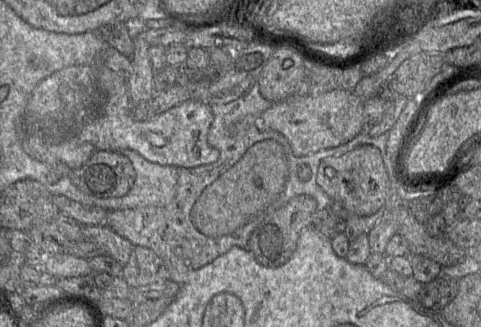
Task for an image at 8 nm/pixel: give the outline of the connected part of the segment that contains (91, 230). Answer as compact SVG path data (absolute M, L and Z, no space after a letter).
M108 225L82 226L82 235L84 239L97 244L122 267L128 263L134 246Z

